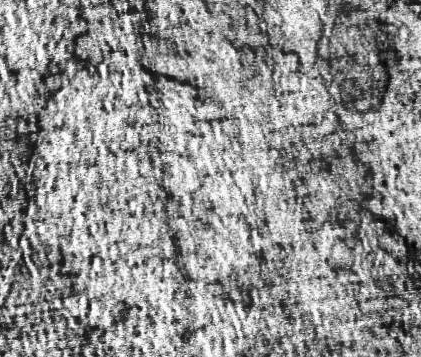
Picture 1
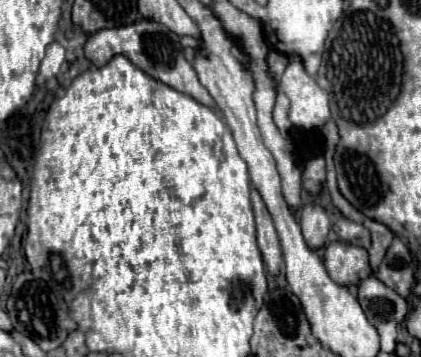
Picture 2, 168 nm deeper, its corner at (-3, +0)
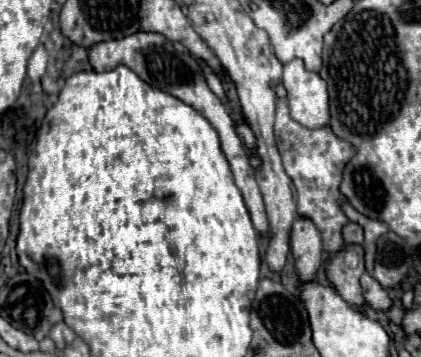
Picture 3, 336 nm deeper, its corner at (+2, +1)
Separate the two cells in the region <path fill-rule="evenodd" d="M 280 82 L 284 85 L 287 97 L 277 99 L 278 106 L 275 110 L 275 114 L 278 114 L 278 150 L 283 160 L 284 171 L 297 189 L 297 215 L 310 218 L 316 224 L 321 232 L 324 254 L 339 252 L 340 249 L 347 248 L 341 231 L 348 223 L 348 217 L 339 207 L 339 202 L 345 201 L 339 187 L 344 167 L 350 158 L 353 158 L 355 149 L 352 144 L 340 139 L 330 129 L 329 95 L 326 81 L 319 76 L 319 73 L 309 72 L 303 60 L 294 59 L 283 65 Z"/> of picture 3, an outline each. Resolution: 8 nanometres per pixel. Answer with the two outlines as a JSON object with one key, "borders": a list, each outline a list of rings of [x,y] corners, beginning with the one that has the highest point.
{"borders":[[[[294,59],[283,65],[282,85],[287,93],[291,118],[308,129],[329,125],[329,95],[326,81],[319,73],[309,72],[303,60]]],[[[287,99],[277,100],[275,114],[278,114],[278,150],[284,171],[297,189],[297,215],[310,218],[316,224],[321,232],[324,254],[339,252],[347,248],[341,231],[348,223],[348,217],[339,207],[339,202],[345,201],[339,187],[344,167],[353,158],[355,149],[352,144],[336,136],[330,125],[315,129],[301,126],[291,118]]]]}

